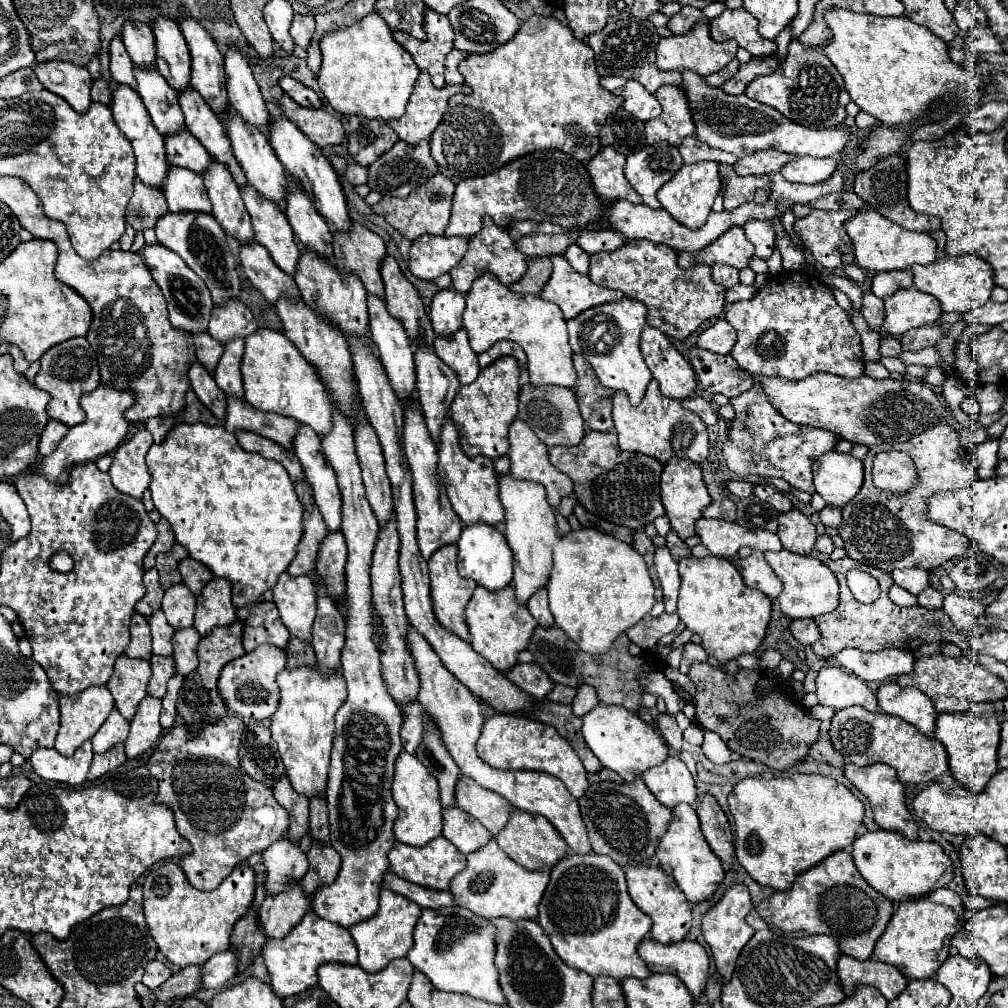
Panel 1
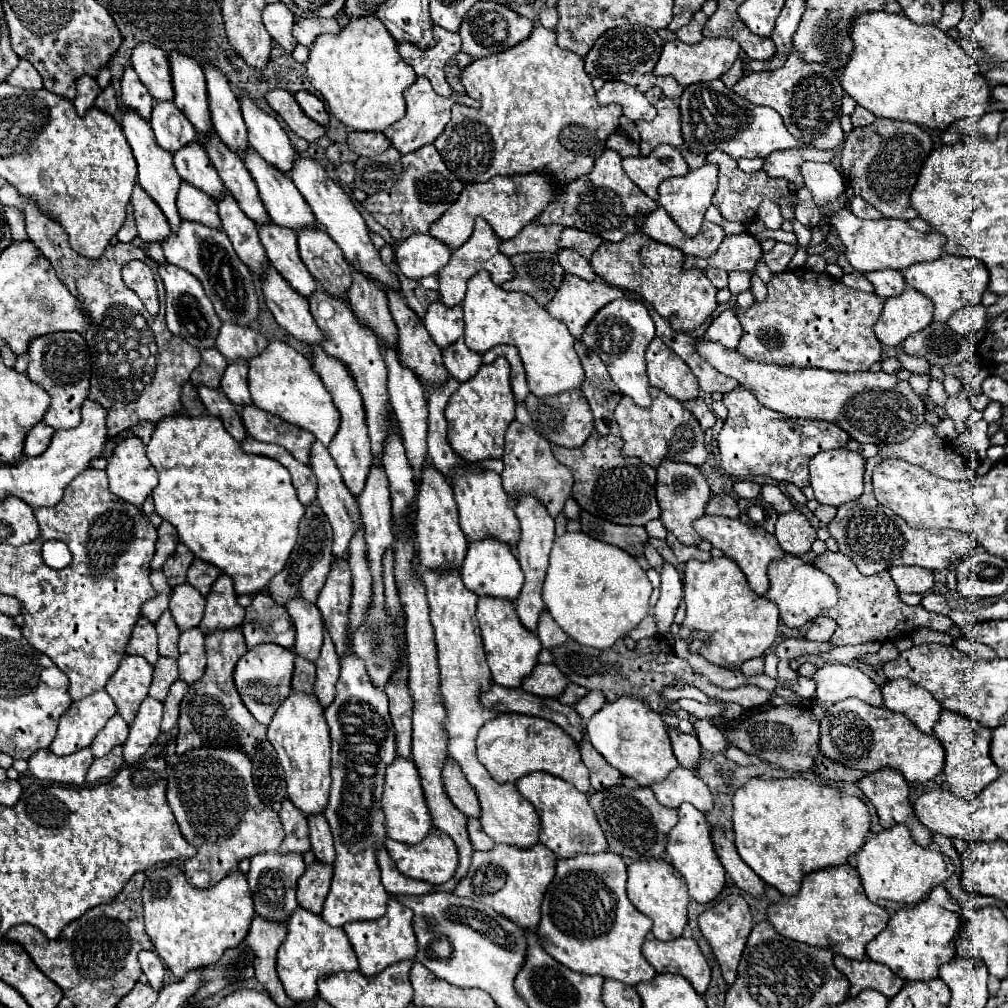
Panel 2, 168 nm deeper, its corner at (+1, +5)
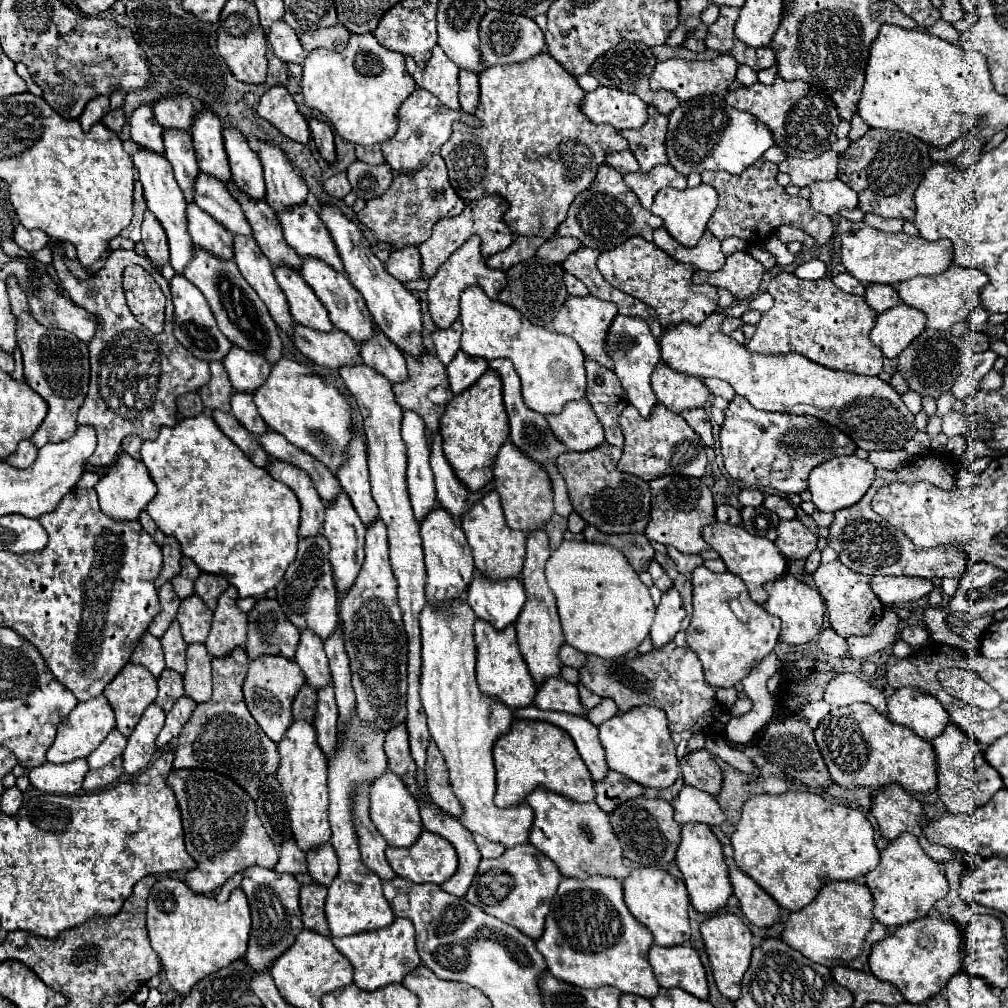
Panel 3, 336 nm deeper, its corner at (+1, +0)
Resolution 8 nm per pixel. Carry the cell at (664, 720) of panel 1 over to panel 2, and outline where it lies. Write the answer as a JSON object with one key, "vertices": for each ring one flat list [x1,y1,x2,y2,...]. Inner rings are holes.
{"vertices":[[669,727,669,737,671,737,673,751,675,751,675,757,677,757,679,765,687,767,687,769,693,769,699,761,699,755,701,755,701,747,699,747,697,737,691,735,691,733,685,735,675,727]]}

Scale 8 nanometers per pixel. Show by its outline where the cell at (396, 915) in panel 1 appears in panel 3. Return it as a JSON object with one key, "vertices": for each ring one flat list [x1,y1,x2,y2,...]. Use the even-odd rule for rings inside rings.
{"vertices":[[397,918,389,928,343,936,343,938,331,938,331,942,351,962,355,970,353,984,359,986,361,990,377,990,387,984,401,982,421,962,415,948,413,922,407,918]]}

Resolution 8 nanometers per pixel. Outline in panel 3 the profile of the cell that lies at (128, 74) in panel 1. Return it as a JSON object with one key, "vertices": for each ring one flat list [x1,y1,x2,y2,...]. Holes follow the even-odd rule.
{"vertices":[[139,106,129,116,129,126,131,126,131,140,137,146,163,154,163,128,157,124,151,108]]}

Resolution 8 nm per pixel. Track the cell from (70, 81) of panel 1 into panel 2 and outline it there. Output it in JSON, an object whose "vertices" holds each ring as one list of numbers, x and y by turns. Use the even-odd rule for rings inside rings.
{"vertices":[[85,75,83,79,79,79,79,83,75,83,75,87,77,87,77,97,73,99,75,109,77,109,79,115,85,115,85,111,87,111,89,107,93,107,93,101,95,101,95,97,99,95,101,89,99,89,97,81,91,79,89,75]]}

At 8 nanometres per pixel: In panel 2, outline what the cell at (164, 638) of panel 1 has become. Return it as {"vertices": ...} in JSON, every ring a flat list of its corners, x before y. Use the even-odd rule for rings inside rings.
{"vertices":[[165,611,159,621,155,623,155,629,157,629,157,635,159,635,159,655,165,655,165,657,177,657,177,641,179,641,179,627,175,625,173,617,169,611]]}

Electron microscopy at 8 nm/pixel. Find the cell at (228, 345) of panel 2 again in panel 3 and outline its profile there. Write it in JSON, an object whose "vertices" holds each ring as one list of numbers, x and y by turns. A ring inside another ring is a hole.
{"vertices":[[233,346,229,354,223,358,223,364,229,372,231,384,237,392,253,394,271,372,271,364,261,354,251,354,243,348]]}

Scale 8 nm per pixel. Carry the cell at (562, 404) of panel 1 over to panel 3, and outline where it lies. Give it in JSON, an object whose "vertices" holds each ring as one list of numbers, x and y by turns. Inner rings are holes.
{"vertices":[[587,398,577,402,567,402,561,414,547,416,553,434,573,452,593,450,605,444,603,426,595,416]]}

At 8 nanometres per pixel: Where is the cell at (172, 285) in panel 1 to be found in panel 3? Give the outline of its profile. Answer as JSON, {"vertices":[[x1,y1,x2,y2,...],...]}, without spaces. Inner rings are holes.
{"vertices":[[175,276,171,280,171,294,173,294,173,304,175,304,175,338,195,354,195,358,213,362,213,360,223,360,223,356,231,350,231,342,221,334,217,328,217,322,213,318,213,312,205,300,205,296,185,278,185,276]]}

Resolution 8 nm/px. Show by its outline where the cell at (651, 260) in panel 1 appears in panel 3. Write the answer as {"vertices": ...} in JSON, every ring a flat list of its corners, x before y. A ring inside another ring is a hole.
{"vertices":[[633,236,625,240,621,246,603,252,597,260,597,268,609,284,651,306,657,312,663,328,675,326,683,320,697,326,717,308,719,296,715,286,695,286,691,282,693,266,671,260,671,256,667,256,661,248,657,248,653,242,643,240,641,236]]}

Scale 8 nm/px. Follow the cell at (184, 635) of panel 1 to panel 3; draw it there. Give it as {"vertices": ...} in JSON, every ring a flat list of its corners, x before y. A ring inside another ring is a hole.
{"vertices":[[203,644,187,646,187,672,183,674,185,696,197,704,211,700,211,660,213,656]]}

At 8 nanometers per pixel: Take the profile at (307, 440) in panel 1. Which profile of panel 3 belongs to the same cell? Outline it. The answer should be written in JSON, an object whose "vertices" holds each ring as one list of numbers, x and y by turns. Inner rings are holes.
{"vertices":[[341,492,337,496,337,500,327,506,327,514,325,514,325,524,323,524,323,536,329,540,329,562,333,566,333,580,335,580,335,590,339,594,345,594,351,584,355,584,355,576,359,574,359,568,363,566,365,554,363,554,363,546,365,546,365,526,361,524,355,508,351,506,351,500,345,496,345,492]]}

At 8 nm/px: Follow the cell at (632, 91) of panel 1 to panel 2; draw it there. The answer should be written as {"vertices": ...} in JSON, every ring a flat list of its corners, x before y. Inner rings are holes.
{"vertices":[[607,81,597,91,597,101,601,105,619,103,631,121,641,121,641,119,651,121,657,115,655,107,647,101,647,97,623,81]]}

